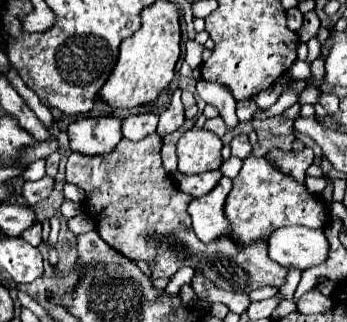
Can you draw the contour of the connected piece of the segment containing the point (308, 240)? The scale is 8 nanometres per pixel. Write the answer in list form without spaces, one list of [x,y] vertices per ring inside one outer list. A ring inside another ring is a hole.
[[[281,227],[269,237],[269,257],[283,267],[307,271],[327,261],[329,241],[321,229]]]

